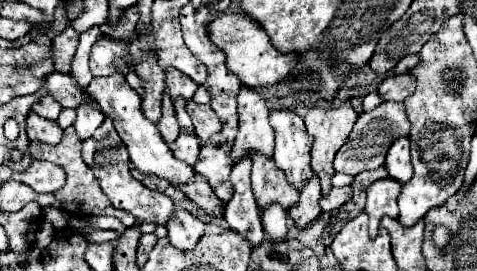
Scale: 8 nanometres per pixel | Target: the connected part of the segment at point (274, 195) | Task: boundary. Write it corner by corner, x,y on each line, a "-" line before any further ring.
255,155
251,181
253,181
253,193
259,209
279,203
285,211
289,211
299,201
297,189
289,189
289,183
285,181
285,173
277,169
273,159

